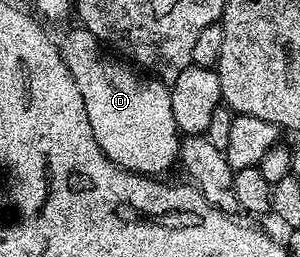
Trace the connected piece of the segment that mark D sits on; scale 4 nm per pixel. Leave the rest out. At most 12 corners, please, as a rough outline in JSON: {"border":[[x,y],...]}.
{"border":[[60,38],[104,156],[162,173],[180,145],[171,87]]}

